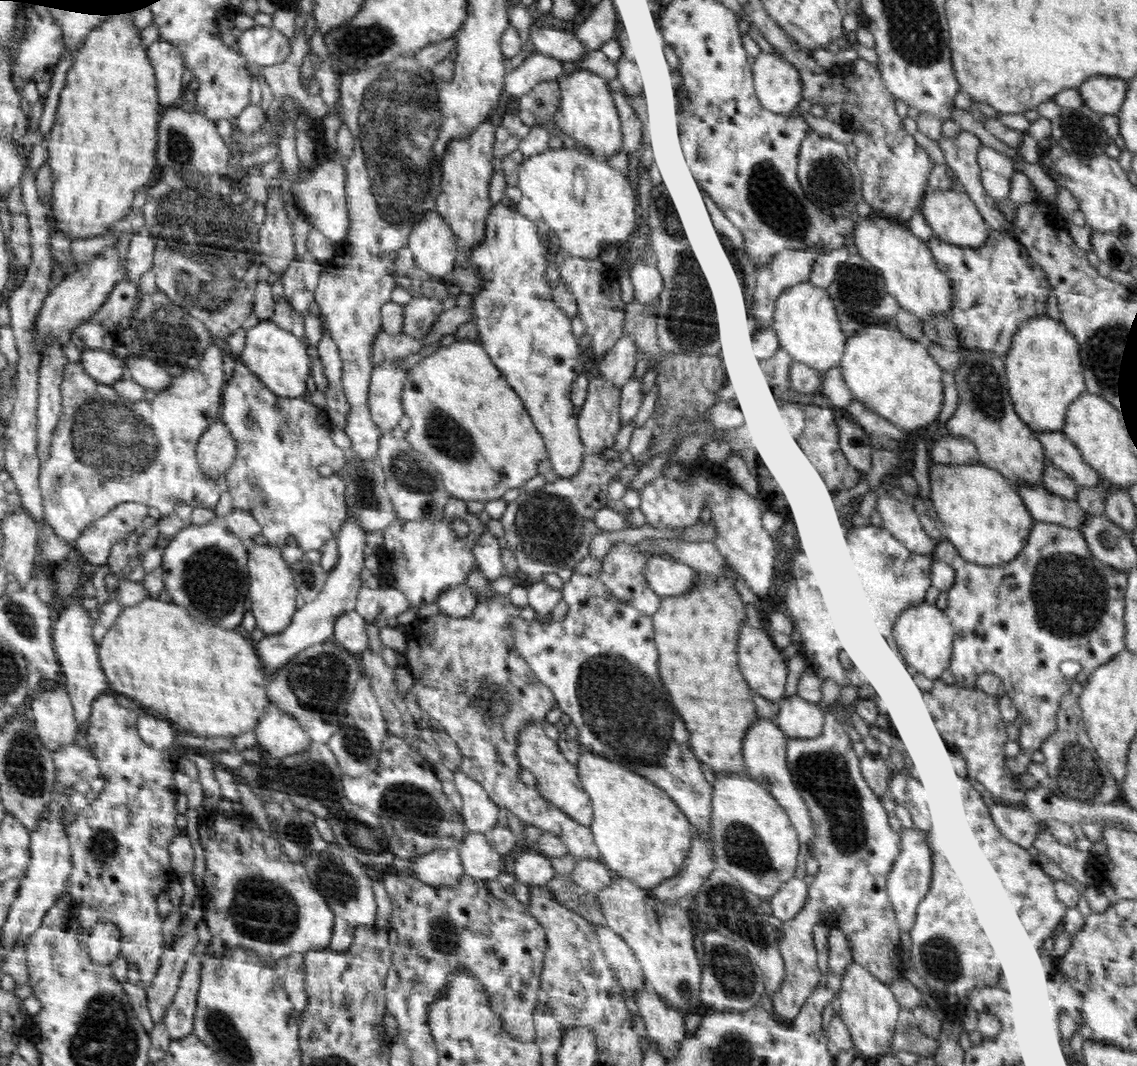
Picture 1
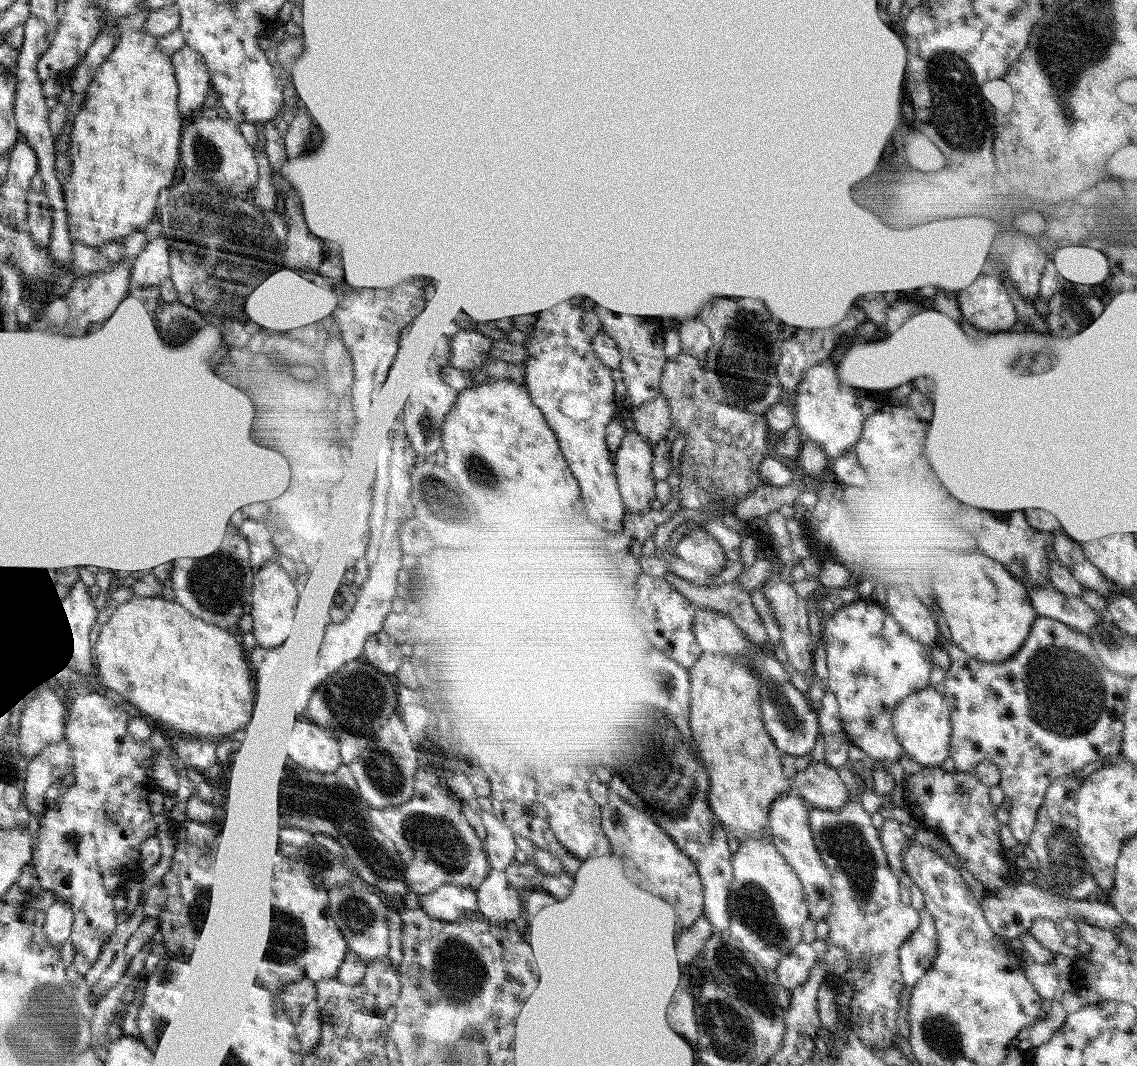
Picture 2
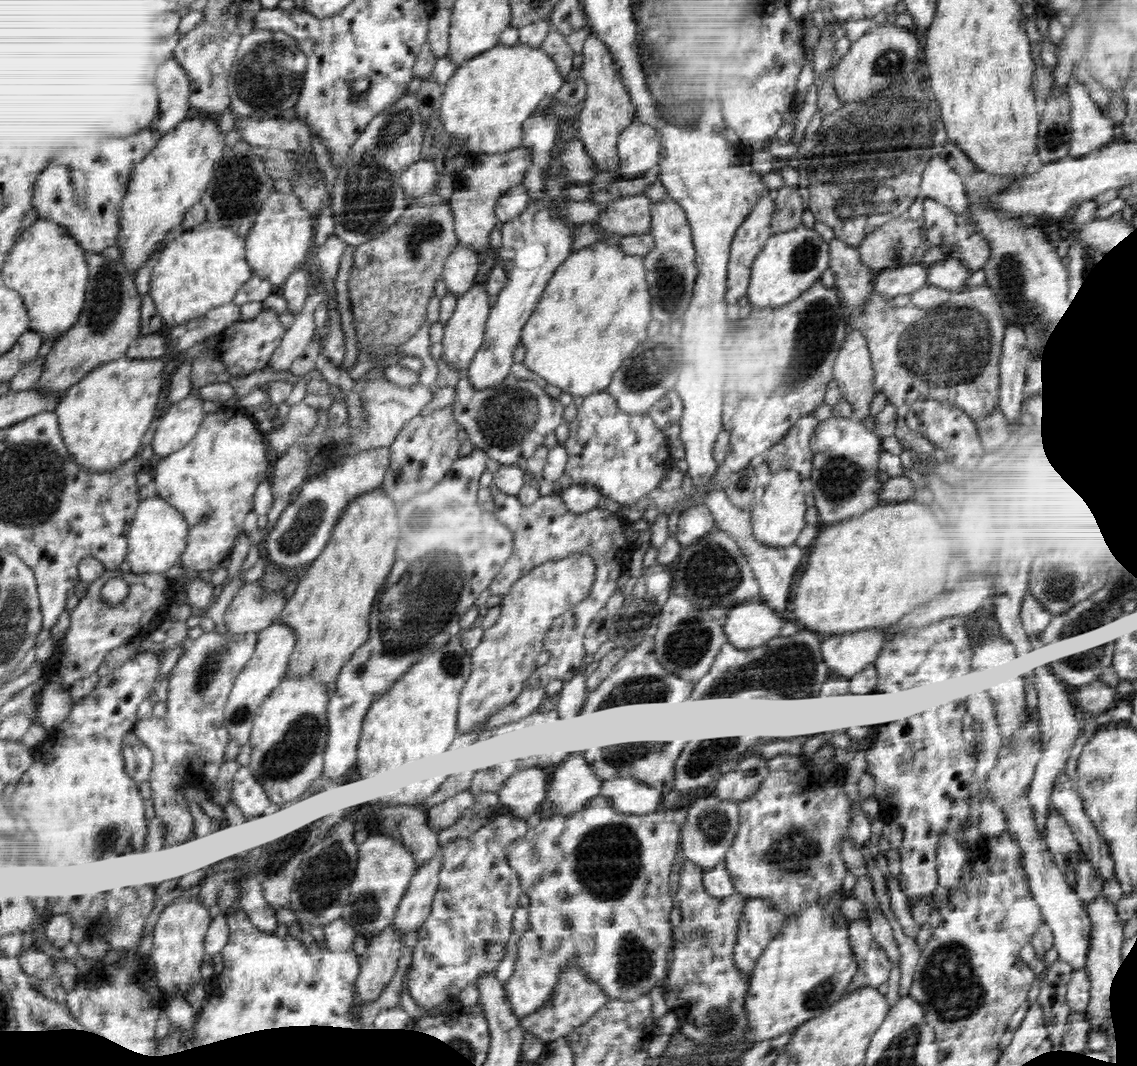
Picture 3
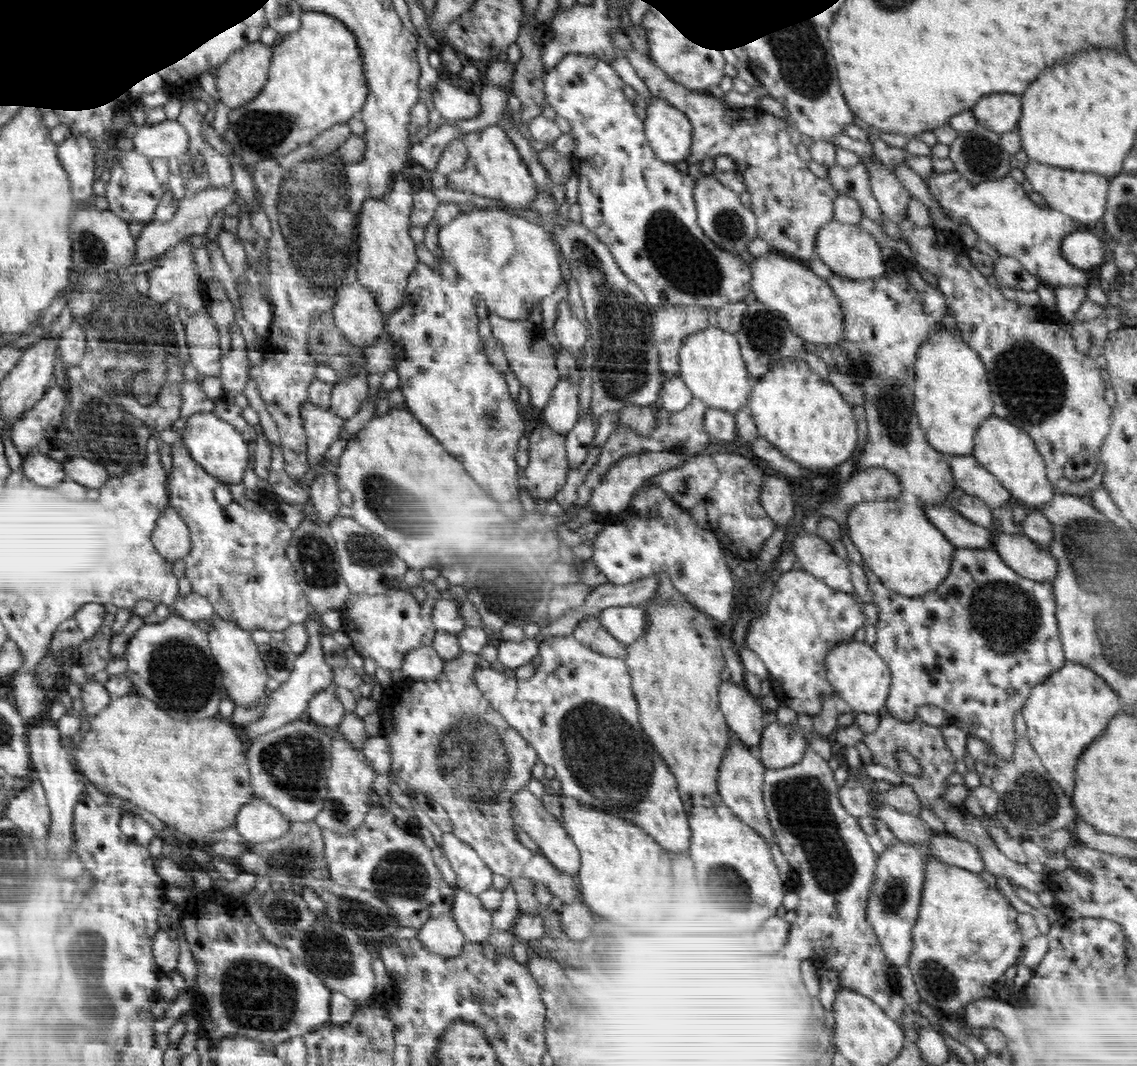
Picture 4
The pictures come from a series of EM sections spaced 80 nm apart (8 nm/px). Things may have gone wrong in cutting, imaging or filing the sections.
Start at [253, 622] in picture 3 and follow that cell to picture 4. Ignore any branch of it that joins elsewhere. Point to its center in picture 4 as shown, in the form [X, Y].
[779, 747]

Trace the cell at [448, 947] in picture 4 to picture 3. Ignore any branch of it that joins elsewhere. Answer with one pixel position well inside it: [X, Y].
[623, 796]

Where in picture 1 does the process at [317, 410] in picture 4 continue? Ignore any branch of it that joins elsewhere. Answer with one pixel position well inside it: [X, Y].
[389, 348]

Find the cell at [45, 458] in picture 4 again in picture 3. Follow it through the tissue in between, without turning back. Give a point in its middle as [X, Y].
[949, 275]

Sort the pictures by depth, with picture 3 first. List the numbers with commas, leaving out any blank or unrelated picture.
3, 2, 1, 4

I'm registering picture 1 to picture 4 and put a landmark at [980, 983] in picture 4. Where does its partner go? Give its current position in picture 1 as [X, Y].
[981, 966]

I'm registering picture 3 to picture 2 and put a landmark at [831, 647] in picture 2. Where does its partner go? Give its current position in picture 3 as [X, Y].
[260, 464]

